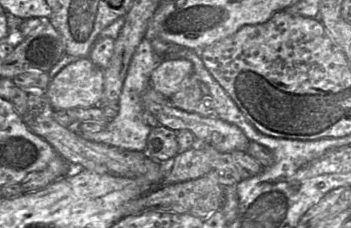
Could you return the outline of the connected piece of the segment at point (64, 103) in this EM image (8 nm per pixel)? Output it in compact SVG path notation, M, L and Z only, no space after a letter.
M85 57L52 78L46 96L54 109L83 109L99 105L103 91L104 70Z

